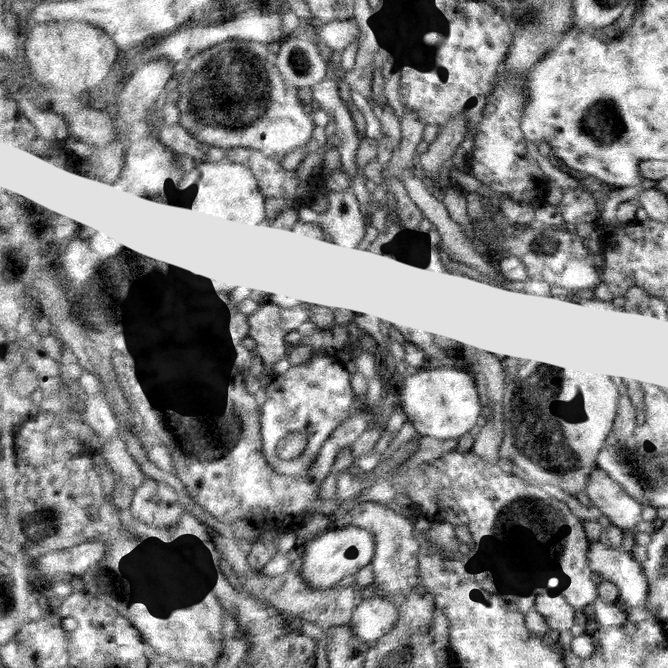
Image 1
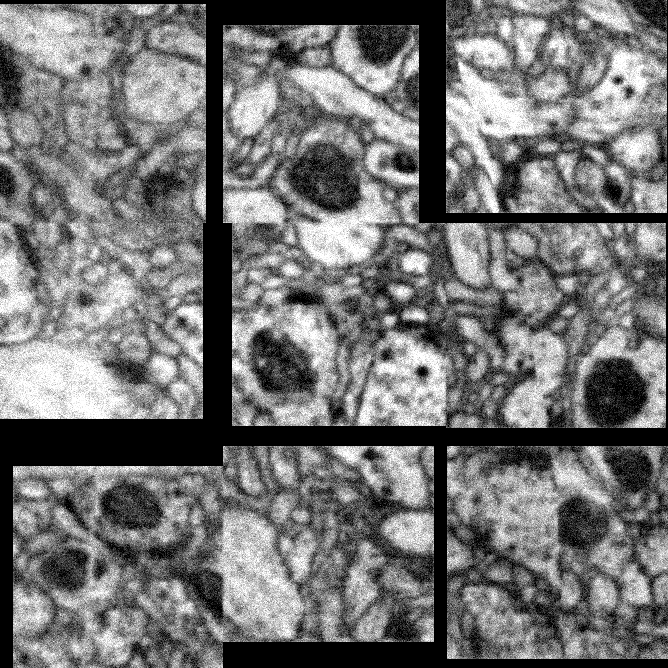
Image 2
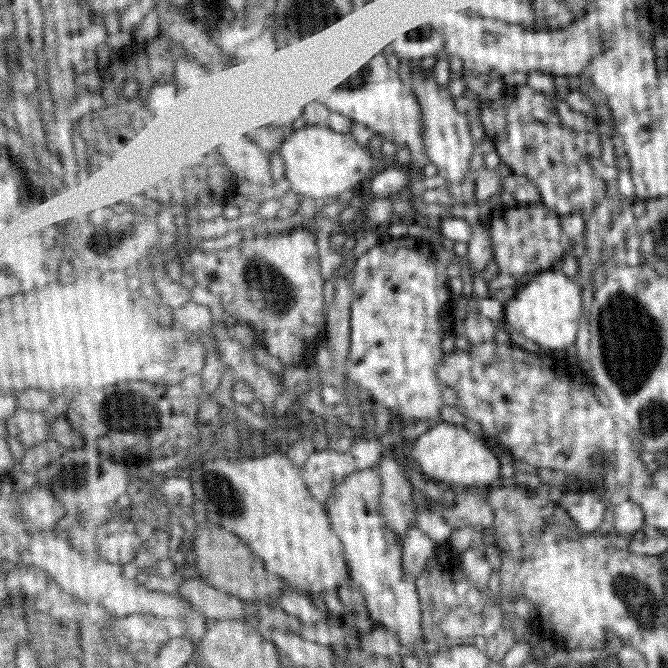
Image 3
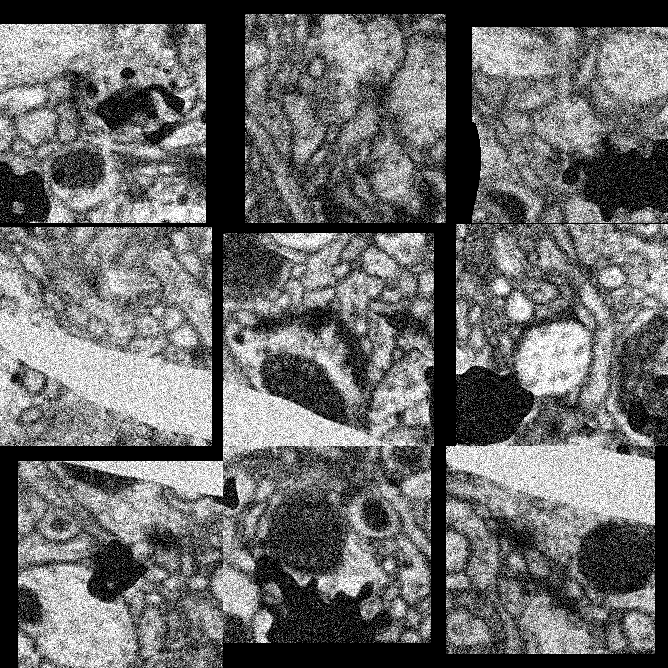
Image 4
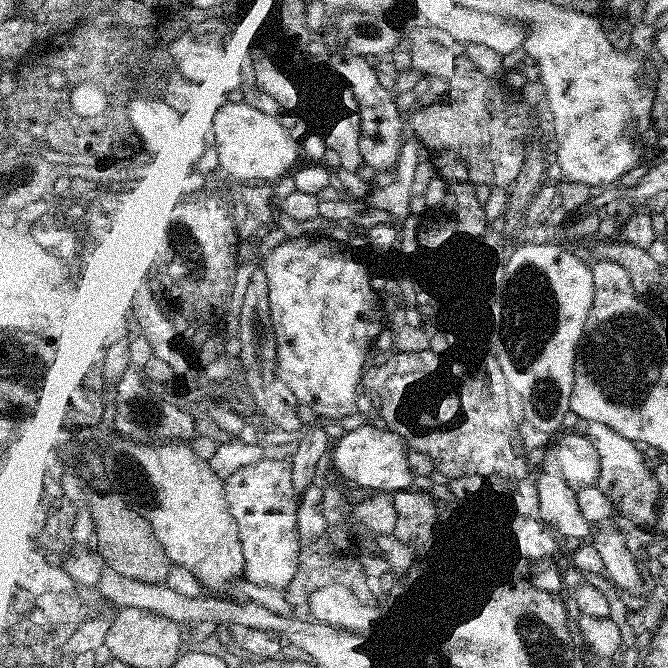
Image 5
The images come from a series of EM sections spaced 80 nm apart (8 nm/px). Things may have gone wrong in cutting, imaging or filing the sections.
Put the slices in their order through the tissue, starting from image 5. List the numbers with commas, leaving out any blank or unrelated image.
5, 3, 2, 4, 1

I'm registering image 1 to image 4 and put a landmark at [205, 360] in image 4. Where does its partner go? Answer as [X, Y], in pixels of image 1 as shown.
[90, 398]

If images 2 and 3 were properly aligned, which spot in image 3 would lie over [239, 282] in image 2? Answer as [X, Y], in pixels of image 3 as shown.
[225, 222]

